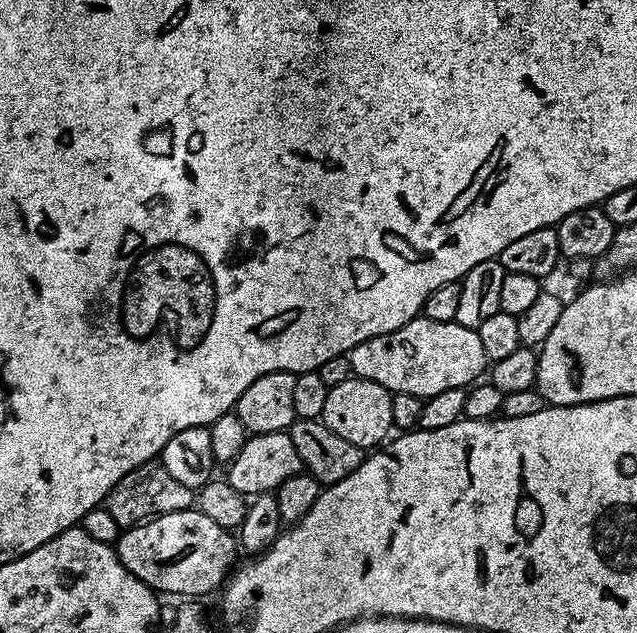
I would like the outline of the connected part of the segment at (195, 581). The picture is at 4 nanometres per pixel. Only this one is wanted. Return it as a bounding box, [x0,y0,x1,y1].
[114,506,238,598]

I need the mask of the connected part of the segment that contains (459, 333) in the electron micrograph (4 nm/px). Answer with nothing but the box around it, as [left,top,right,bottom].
[347,314,490,398]

